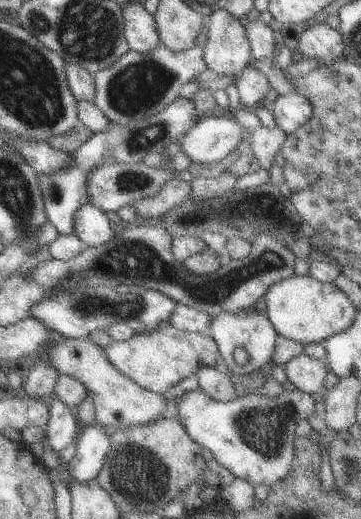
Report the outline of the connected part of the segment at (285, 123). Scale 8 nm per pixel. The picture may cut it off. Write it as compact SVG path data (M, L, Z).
M297 91L279 95L269 109L274 115L276 126L286 135L301 128L312 117L313 112L311 101Z

